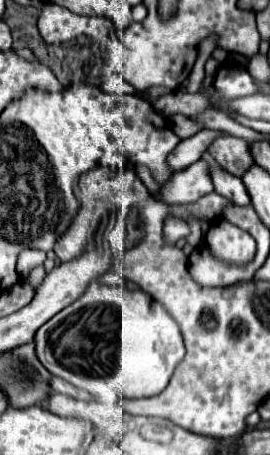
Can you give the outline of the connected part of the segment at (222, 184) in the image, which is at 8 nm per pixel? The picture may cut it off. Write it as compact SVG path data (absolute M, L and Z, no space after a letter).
M213 168L213 184L215 192L227 200L231 200L237 206L251 206L249 192L241 178L233 178L231 174L225 174L225 170Z

